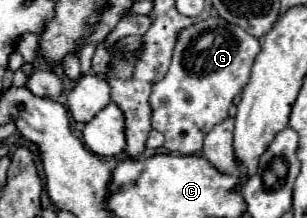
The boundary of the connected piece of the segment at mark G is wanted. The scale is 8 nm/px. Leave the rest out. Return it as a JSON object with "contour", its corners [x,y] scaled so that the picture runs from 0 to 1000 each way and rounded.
{"contour":[[[681,78],[583,151],[550,326],[498,390],[485,445],[492,573],[537,619],[531,674],[544,693],[583,711],[655,693],[668,619],[739,537],[765,436],[805,390],[844,225],[824,161],[720,78]]]}

